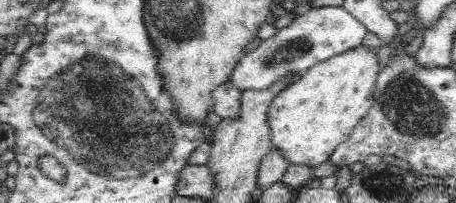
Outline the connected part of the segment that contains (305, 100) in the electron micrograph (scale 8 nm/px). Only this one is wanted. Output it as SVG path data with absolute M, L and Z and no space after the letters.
M362 44L327 58L308 67L296 81L273 98L267 113L267 124L272 131L271 142L289 158L290 164L315 167L329 160L334 149L369 113L381 71L378 49Z

